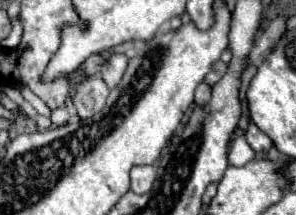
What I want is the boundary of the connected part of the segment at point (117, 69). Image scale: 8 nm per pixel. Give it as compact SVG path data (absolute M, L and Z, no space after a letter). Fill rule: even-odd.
M114 54L104 66L102 66L102 80L108 84L108 88L114 88L124 72L126 72L126 64L128 64L128 58L124 54Z

